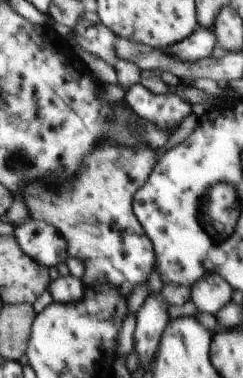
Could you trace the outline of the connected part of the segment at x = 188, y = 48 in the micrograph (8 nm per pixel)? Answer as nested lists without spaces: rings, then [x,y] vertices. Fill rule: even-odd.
[[[198,26],[188,38],[167,46],[164,52],[179,61],[193,63],[210,57],[216,45],[214,31]]]

